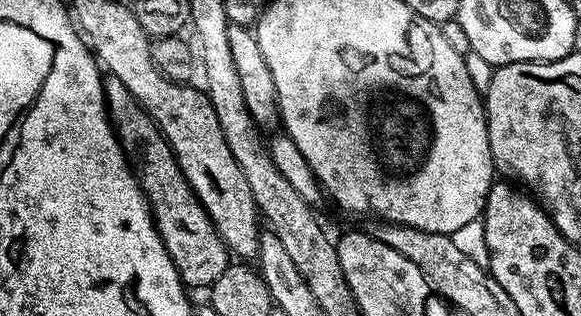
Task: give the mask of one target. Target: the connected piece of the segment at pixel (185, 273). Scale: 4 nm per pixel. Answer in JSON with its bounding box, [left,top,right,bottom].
[104,75,228,290]

